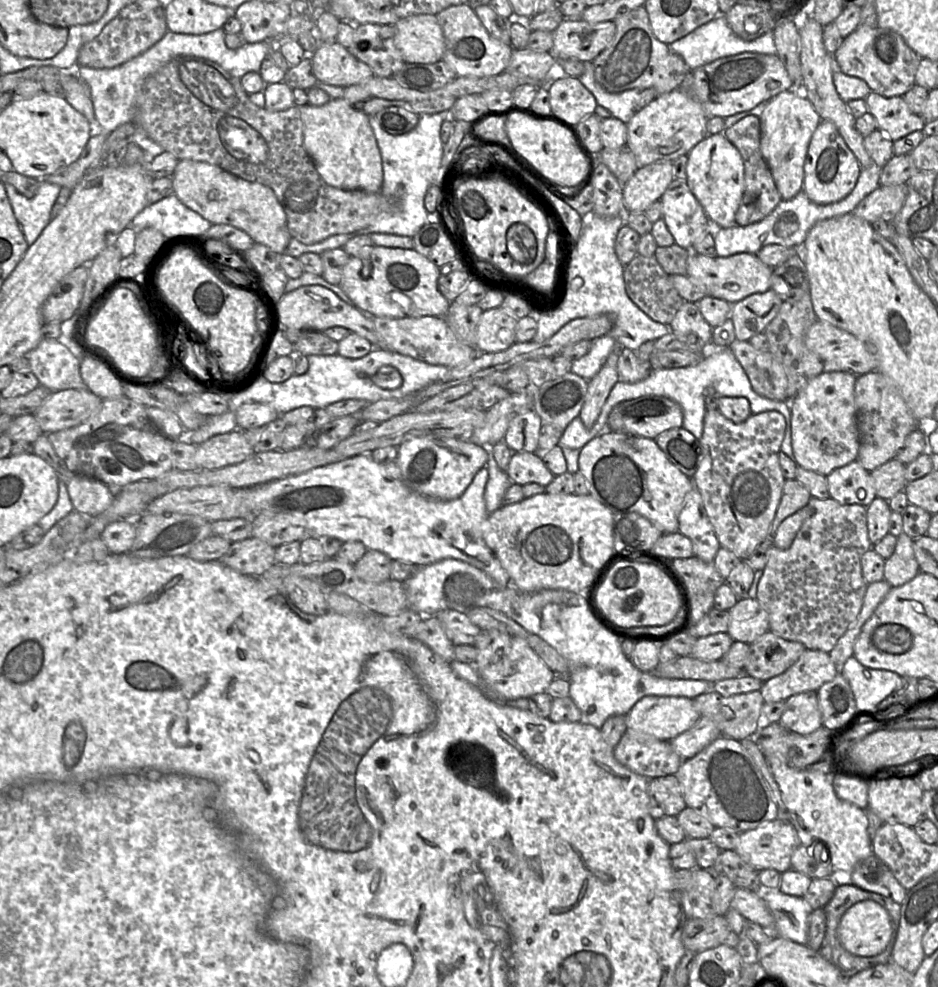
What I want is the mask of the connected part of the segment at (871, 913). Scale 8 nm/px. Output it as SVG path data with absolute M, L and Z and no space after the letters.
M862 900L842 916L838 936L851 954L871 957L888 946L894 936L894 925L885 908L873 900Z

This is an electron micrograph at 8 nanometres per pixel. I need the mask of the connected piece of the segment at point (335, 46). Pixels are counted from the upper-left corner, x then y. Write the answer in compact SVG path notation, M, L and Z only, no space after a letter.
M337 41L320 42L312 55L312 69L317 80L329 85L348 87L372 77L372 69L353 56L348 49Z

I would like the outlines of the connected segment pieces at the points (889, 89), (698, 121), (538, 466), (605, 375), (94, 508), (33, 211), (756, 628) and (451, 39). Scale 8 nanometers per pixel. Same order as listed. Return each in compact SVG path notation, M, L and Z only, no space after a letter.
M869 26L858 28L843 39L833 54L841 72L864 80L871 91L884 97L903 96L915 83L921 57L912 50L897 32Z
M676 88L660 94L640 111L635 112L627 125L626 145L634 154L637 167L644 167L658 161L673 161L681 155L688 155L691 149L708 134L706 115L700 103Z
M514 452L506 473L513 483L521 486L537 483L546 487L555 477L542 458L533 452Z
M616 348L609 354L599 372L588 381L585 403L579 414L587 429L594 426L613 386L619 381L618 357L619 348Z
M78 474L69 479L67 489L74 510L91 517L99 516L115 498L104 482Z
M41 179L32 198L26 198L9 183L4 183L4 188L26 242L31 245L50 222L50 212L61 187Z
M740 598L728 611L727 633L734 641L750 644L770 630L769 615L757 599Z
M467 4L449 6L437 15L445 38L442 60L457 76L486 77L498 75L509 64L513 47L492 36L484 27L474 8Z

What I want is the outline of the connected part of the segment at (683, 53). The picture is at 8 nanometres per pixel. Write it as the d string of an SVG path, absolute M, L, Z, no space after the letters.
M721 13L711 21L699 26L688 35L669 44L669 49L684 60L690 71L709 64L717 59L744 52L770 55L777 54L773 31L769 31L751 41L743 40L732 31L726 21L725 14Z

